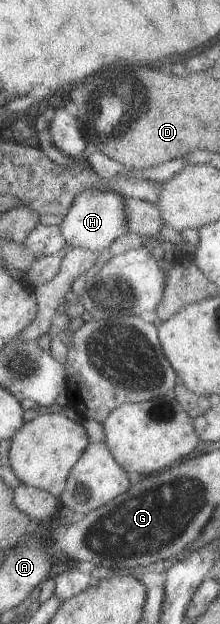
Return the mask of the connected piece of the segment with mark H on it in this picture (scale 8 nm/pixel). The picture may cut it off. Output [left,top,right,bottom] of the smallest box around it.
[59,189,128,253]

